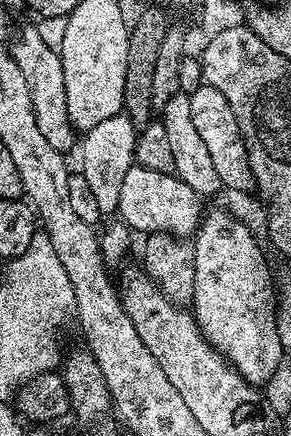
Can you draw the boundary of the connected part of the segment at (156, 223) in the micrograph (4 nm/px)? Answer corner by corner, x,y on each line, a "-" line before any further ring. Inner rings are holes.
133,165
122,181
118,217
122,218
132,231
140,235
175,234
179,238
190,239
198,230
205,213
204,199
189,184
165,172
149,172
149,168

